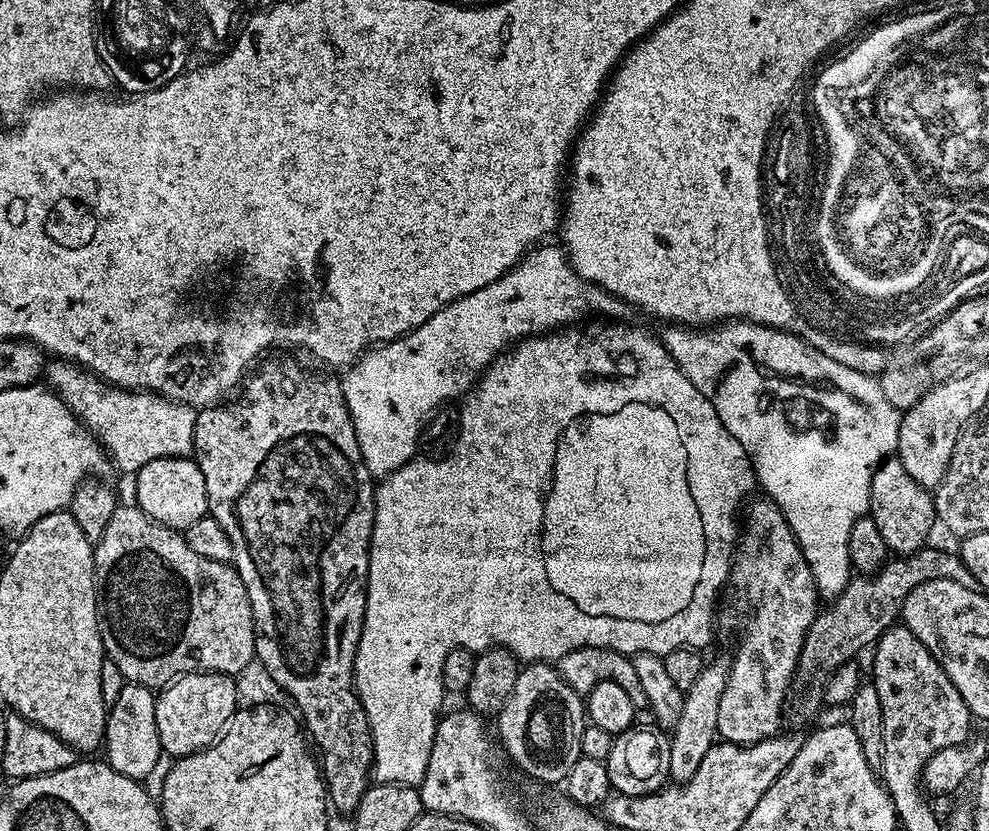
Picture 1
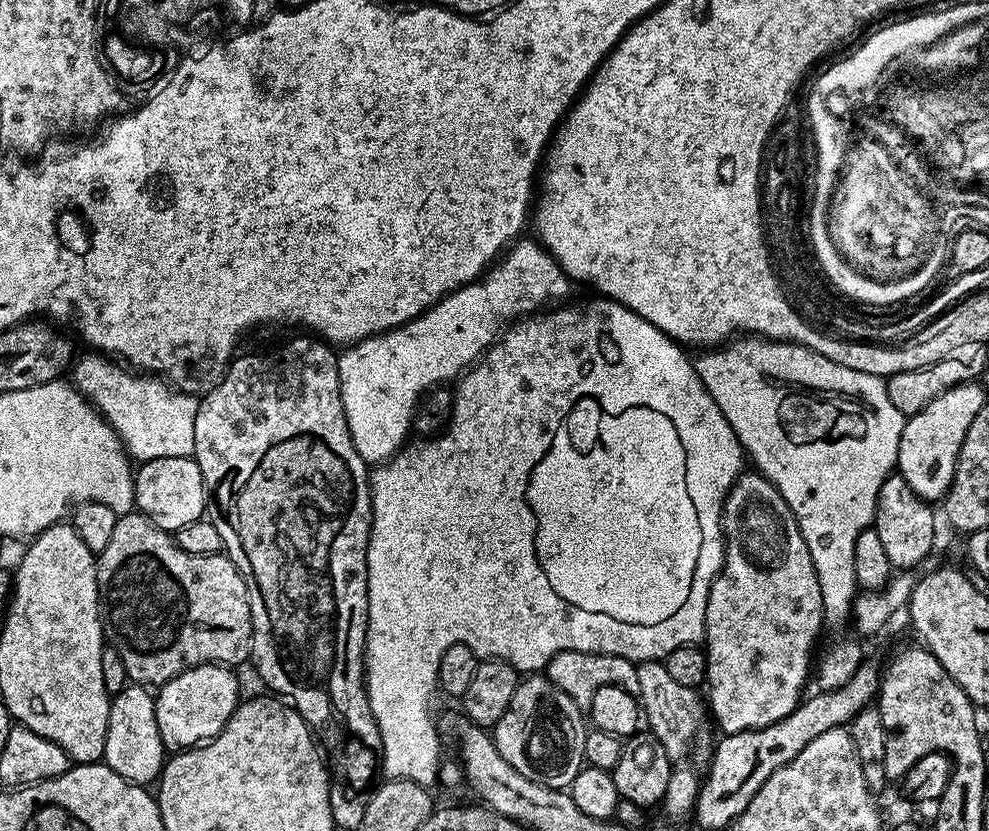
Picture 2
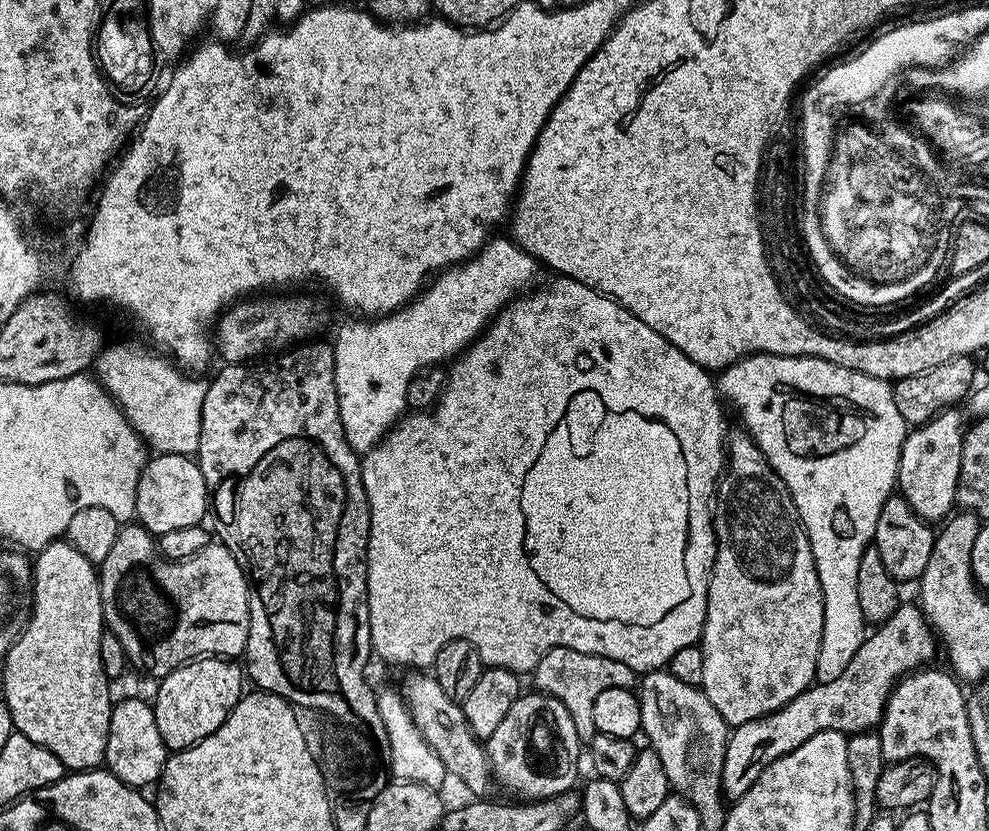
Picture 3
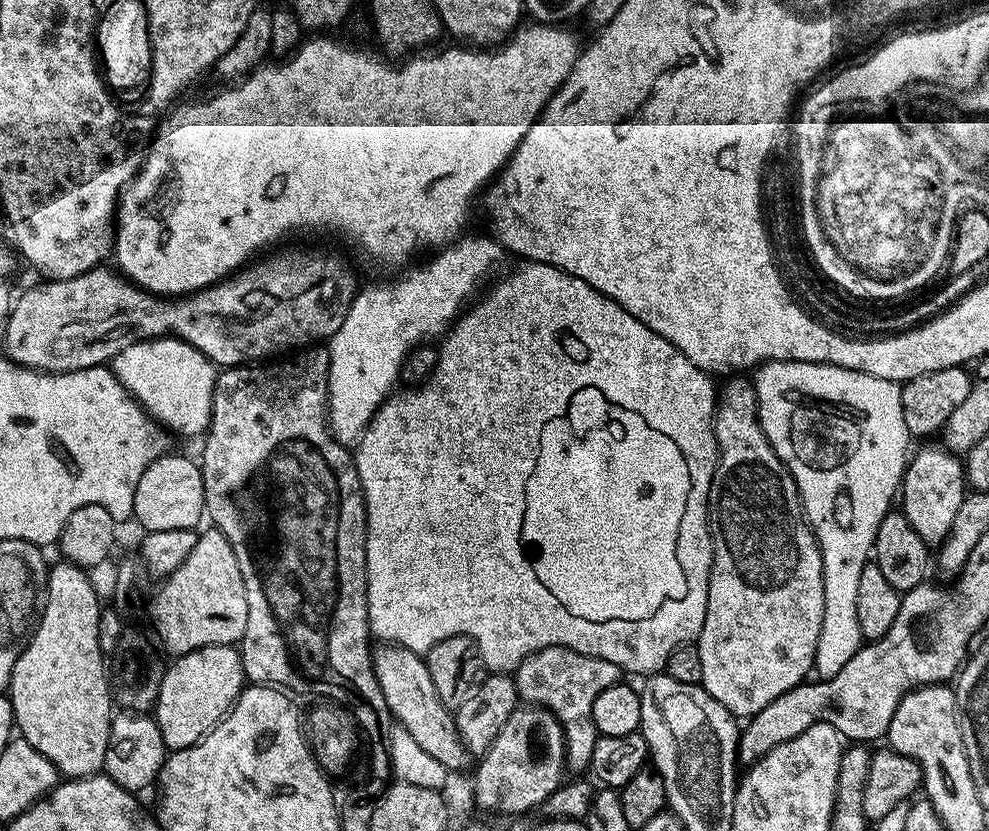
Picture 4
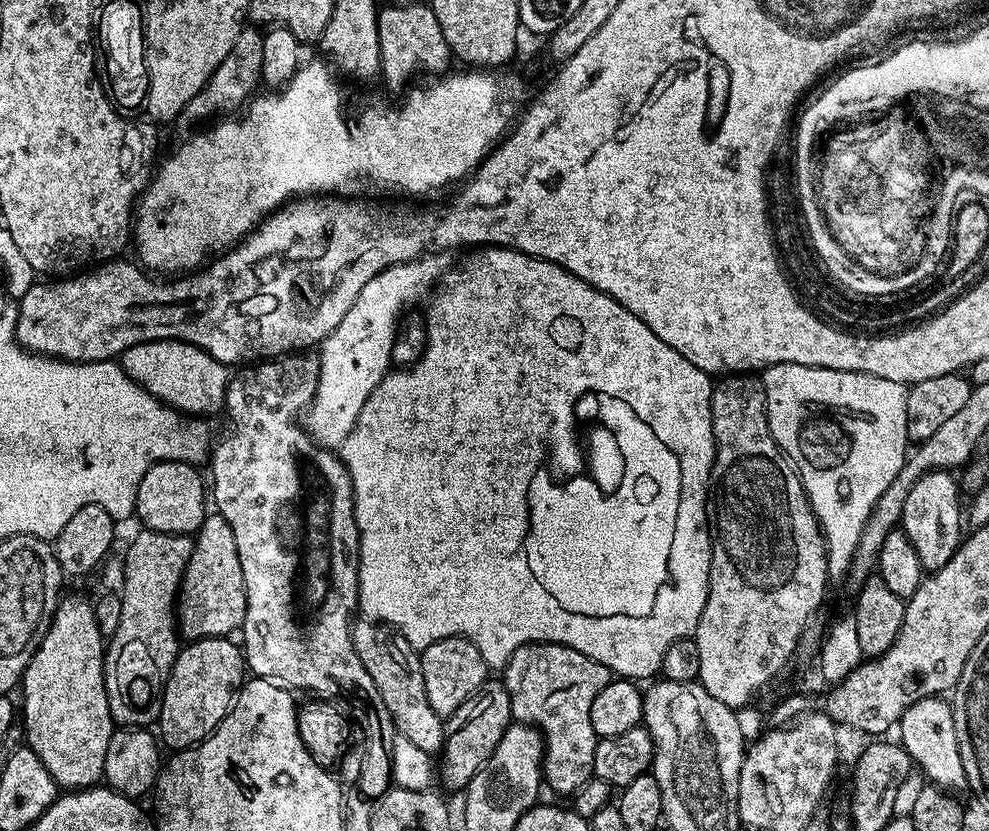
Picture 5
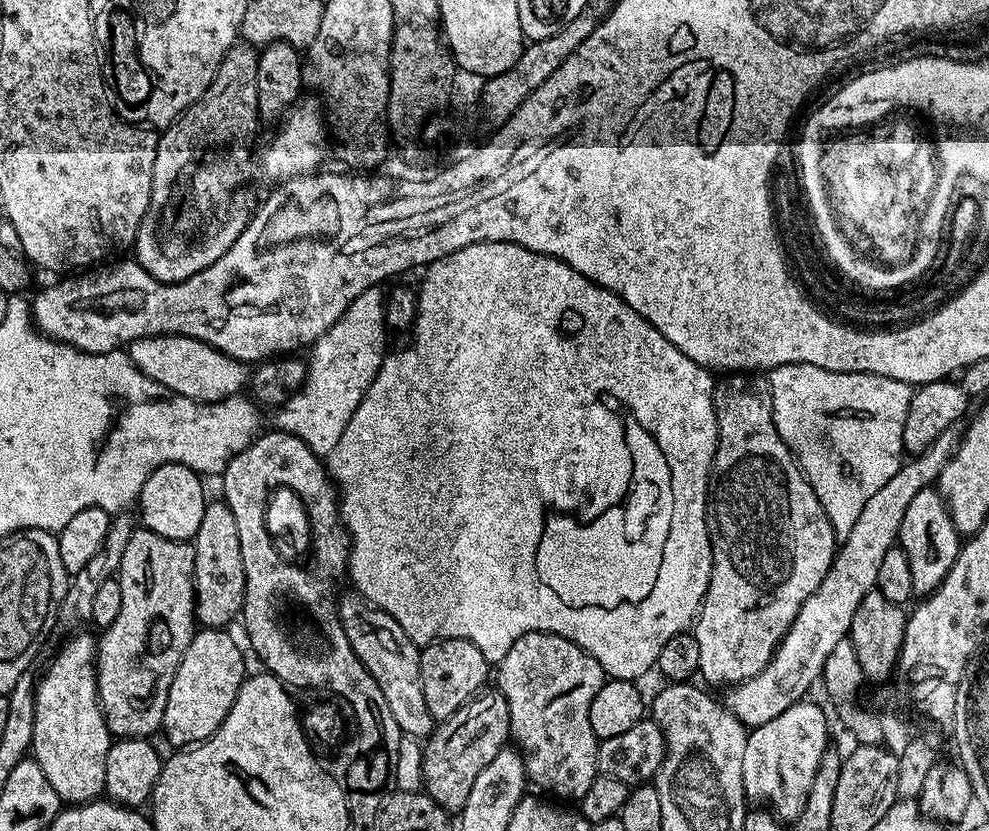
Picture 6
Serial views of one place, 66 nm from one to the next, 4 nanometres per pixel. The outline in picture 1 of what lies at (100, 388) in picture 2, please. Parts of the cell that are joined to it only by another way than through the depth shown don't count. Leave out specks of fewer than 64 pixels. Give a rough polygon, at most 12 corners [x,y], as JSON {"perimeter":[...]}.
{"perimeter":[[63,358],[46,380],[128,474],[193,455],[197,409]]}

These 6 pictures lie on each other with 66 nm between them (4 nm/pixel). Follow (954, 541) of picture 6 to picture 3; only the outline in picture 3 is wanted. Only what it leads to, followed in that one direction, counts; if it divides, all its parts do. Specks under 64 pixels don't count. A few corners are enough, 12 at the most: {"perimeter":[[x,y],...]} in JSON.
{"perimeter":[[955,407],[904,440],[899,495],[929,522],[957,507],[966,423]]}

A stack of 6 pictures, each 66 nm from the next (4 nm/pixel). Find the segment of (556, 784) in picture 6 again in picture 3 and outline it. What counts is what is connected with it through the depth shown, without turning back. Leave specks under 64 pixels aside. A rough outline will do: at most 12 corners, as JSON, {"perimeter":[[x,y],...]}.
{"perimeter":[[552,648],[530,673],[558,698],[582,738],[596,732],[594,698],[635,689],[614,658]]}

